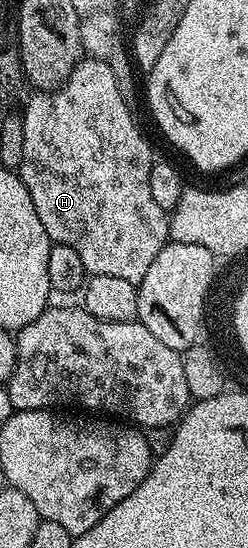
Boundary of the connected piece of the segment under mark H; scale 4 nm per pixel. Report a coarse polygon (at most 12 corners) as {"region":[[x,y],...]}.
{"region":[[102,58],[21,109],[17,171],[84,273],[169,242],[151,148]]}

